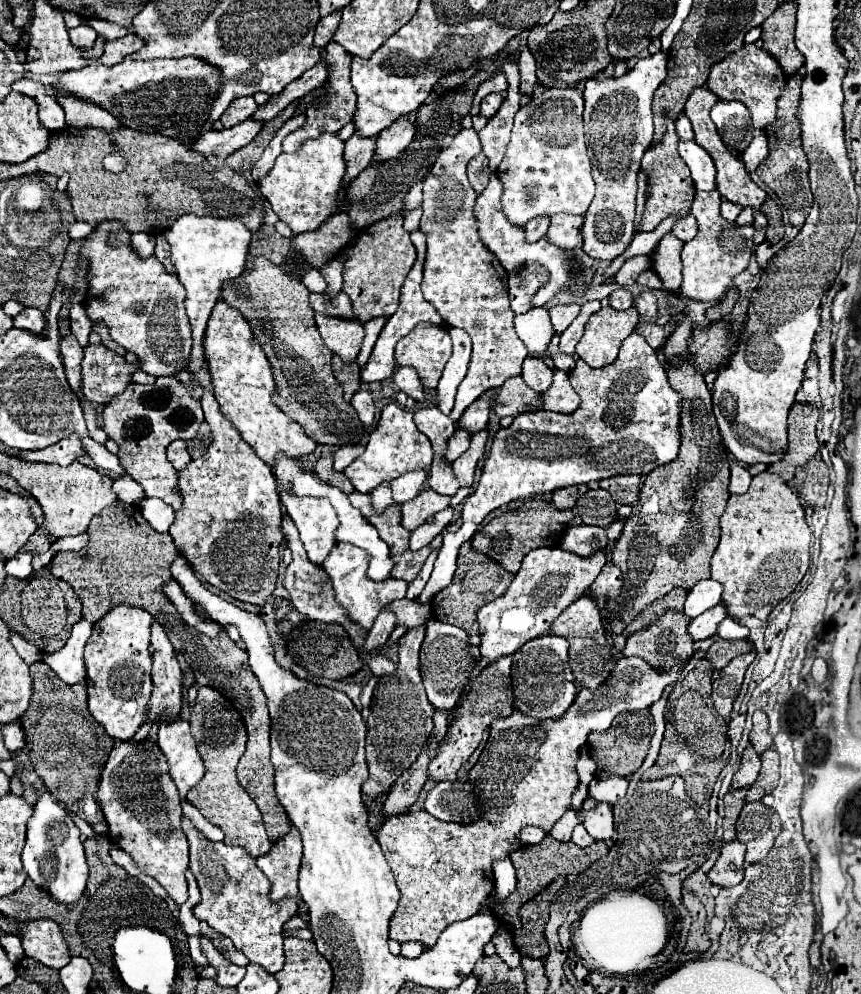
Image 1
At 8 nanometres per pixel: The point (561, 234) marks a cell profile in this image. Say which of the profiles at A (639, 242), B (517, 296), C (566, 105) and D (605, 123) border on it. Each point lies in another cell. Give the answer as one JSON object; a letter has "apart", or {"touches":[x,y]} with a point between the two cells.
{"A":"apart","B":"apart","C":{"touches":[568,213]},"D":{"touches":[581,225]}}

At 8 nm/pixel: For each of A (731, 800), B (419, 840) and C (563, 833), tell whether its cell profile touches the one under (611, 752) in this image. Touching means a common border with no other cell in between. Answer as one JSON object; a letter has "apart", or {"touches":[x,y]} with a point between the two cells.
{"A":"apart","B":{"touches":[612,721]},"C":"apart"}

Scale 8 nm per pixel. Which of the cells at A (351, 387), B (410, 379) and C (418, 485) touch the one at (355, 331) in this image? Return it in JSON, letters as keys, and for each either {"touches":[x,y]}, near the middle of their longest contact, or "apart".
{"A":{"touches":[342,358]},"B":"apart","C":"apart"}

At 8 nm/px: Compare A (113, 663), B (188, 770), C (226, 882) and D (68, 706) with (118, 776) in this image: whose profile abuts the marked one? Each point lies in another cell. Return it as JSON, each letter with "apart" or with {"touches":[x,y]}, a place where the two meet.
{"A":{"touches":[123,740]},"B":{"touches":[168,766]},"C":{"touches":[187,841]},"D":{"touches":[97,789]}}

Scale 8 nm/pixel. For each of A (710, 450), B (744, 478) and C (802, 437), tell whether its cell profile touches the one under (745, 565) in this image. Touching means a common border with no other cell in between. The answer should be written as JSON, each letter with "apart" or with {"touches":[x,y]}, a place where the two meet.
{"A":{"touches":[719,536]},"B":{"touches":[746,490]},"C":{"touches":[779,474]}}

